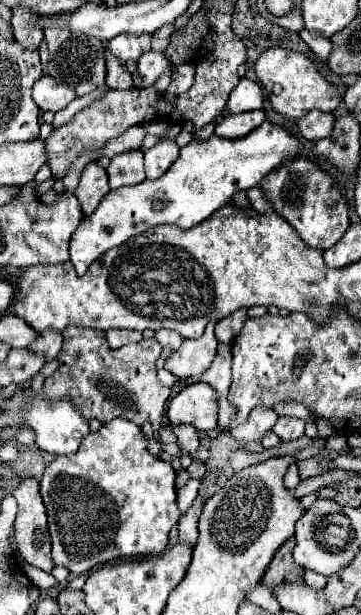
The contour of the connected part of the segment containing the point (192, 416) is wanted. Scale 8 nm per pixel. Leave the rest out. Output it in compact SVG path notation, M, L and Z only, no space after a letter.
M193 383L177 393L169 403L171 425L195 425L199 431L211 431L217 427L217 391L209 383Z

